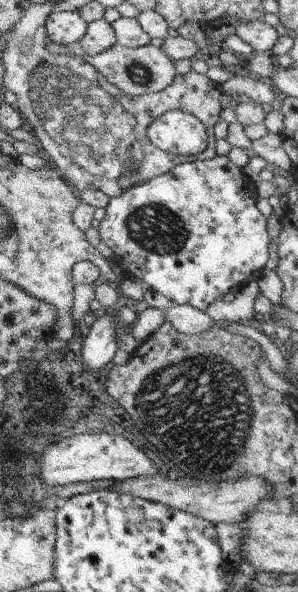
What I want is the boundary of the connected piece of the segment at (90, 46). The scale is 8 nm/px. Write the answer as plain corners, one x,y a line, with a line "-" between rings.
100,19
86,24
85,32
77,41
75,48
86,56
93,56
106,51
116,43
112,27

